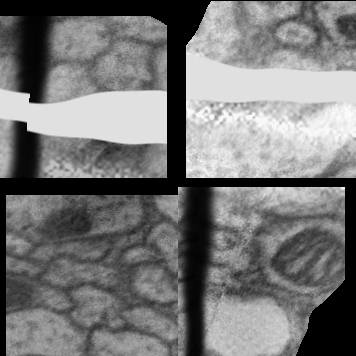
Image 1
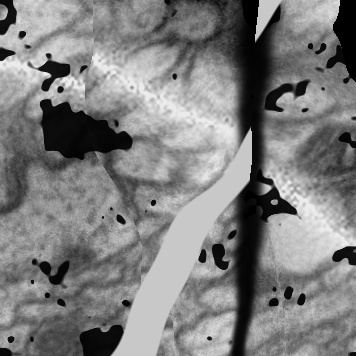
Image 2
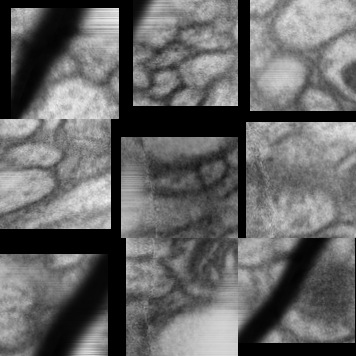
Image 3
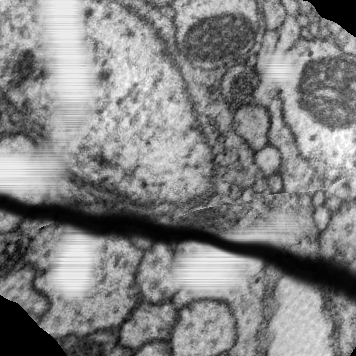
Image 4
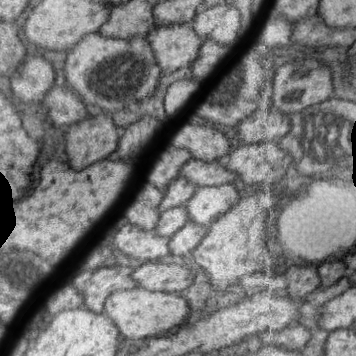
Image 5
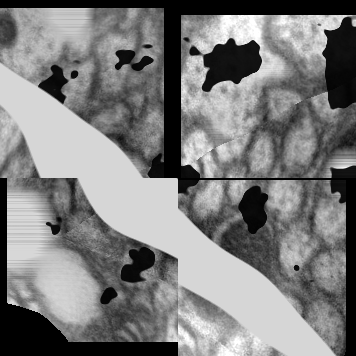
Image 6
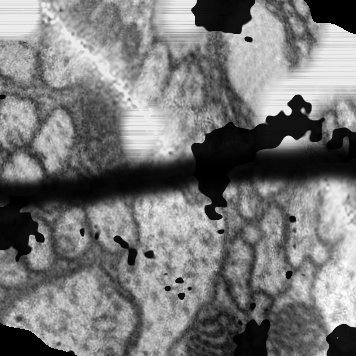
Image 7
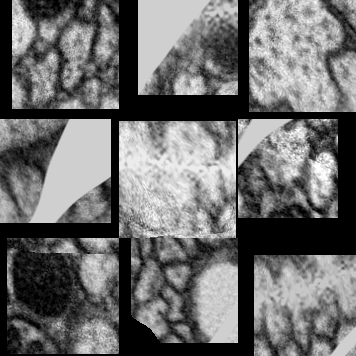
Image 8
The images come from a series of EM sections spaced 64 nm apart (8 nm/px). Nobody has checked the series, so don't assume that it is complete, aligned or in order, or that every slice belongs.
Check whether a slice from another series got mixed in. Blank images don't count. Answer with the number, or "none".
4

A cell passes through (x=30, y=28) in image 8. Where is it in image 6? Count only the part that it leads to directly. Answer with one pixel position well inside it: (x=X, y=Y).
(x=23, y=35)

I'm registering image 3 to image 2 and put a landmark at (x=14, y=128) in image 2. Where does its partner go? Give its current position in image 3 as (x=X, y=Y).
(x=36, y=278)

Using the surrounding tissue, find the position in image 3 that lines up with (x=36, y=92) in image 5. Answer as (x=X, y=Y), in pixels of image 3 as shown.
(x=293, y=87)

